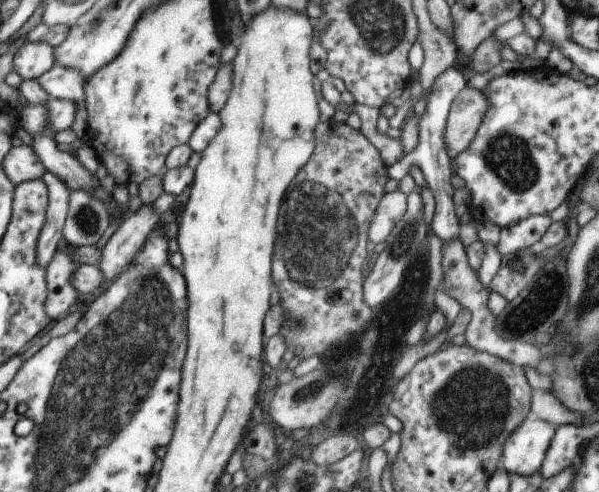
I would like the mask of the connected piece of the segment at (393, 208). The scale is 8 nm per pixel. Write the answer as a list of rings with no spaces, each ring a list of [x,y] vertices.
[[[397,190],[393,193],[385,193],[381,199],[380,207],[377,207],[376,219],[369,231],[369,239],[375,245],[385,242],[396,221],[402,219],[407,208],[407,195]]]

